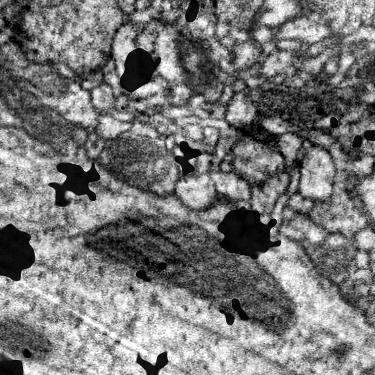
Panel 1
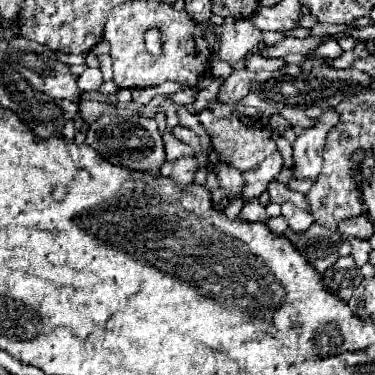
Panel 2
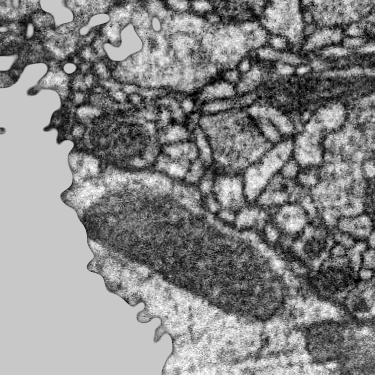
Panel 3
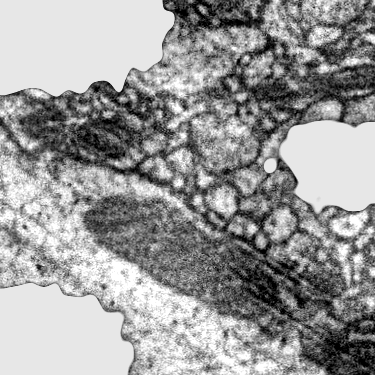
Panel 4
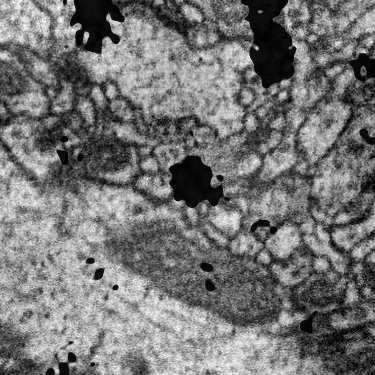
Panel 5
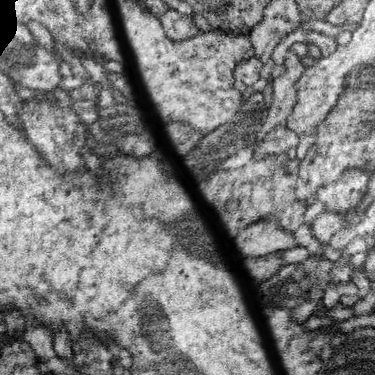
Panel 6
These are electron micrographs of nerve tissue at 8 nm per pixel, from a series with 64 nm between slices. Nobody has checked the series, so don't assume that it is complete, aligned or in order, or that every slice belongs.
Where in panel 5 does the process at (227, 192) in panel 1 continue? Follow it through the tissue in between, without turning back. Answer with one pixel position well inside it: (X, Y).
(227, 220)

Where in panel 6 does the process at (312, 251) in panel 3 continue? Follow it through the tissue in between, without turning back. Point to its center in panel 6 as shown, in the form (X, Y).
(261, 269)

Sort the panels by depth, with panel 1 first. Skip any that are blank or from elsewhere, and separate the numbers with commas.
1, 2, 3, 4, 5, 6

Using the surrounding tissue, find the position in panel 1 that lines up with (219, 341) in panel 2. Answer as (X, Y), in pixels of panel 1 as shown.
(232, 356)

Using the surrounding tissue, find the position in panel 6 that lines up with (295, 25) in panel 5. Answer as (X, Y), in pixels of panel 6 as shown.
(279, 13)

